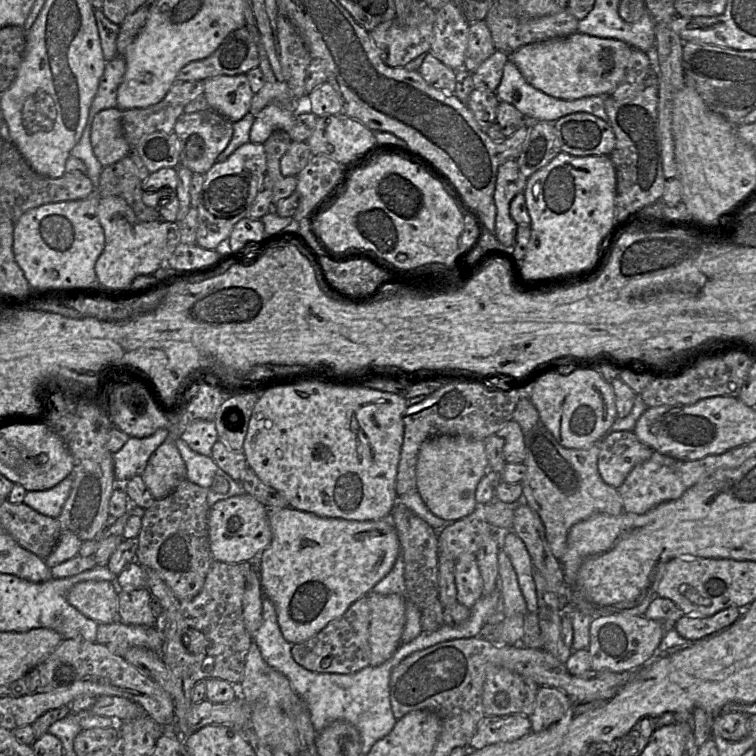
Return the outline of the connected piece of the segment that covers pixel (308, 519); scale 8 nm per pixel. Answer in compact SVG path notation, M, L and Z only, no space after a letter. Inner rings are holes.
M289 506L285 508L268 508L267 514L272 531L272 539L270 544L261 554L260 583L263 590L263 596L268 597L275 606L281 633L284 638L292 644L309 639L324 628L330 621L340 617L354 601L362 596L366 596L372 591L373 587L390 572L397 557L401 554L398 533L390 518L360 521L334 517L321 517L314 513L297 510Z

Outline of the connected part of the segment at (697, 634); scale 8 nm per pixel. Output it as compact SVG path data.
M729 607L711 616L678 614L674 629L688 641L695 641L716 633L735 622L744 608Z

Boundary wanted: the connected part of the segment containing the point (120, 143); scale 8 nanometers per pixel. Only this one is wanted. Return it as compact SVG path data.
M118 108L99 112L91 126L93 153L103 168L123 159L130 147L123 136L122 111Z

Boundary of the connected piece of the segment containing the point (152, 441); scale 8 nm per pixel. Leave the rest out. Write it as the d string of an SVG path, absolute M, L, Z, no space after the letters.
M161 428L148 437L129 436L129 440L124 446L113 454L114 475L117 485L143 473L149 458L165 441L168 432L168 429Z

